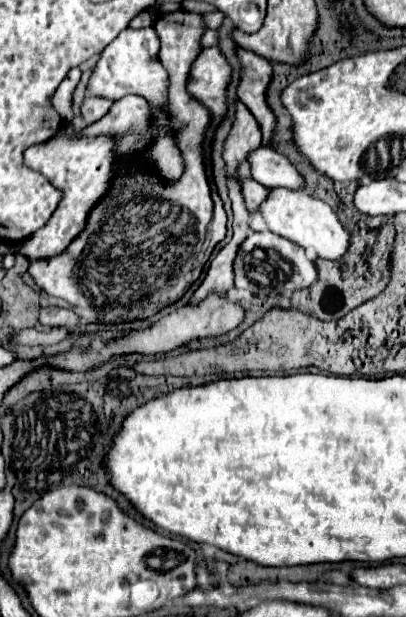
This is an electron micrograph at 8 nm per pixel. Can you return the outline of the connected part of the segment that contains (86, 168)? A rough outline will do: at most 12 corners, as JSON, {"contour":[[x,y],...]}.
{"contour":[[66,136],[24,150],[62,192],[18,250],[52,258],[84,228],[116,172],[116,139]]}

